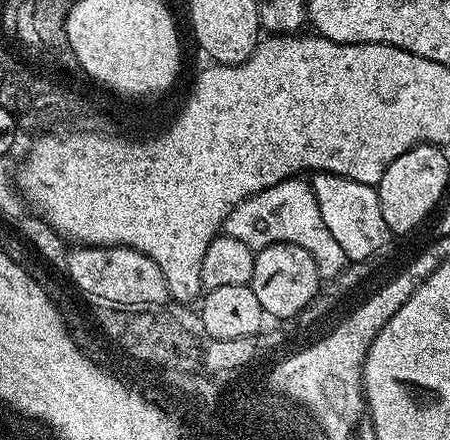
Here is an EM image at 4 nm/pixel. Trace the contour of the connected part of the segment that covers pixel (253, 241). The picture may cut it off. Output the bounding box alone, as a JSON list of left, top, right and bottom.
[224,176,348,279]

